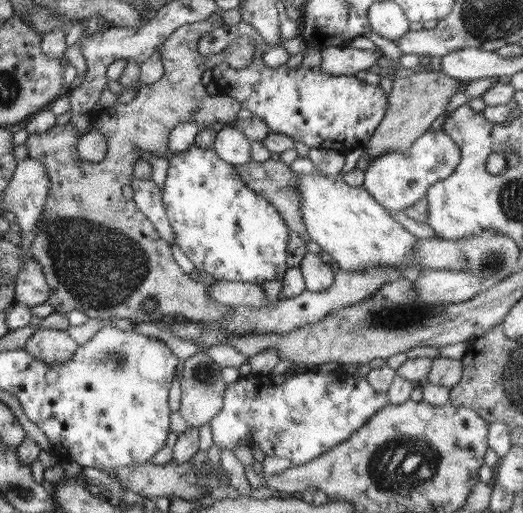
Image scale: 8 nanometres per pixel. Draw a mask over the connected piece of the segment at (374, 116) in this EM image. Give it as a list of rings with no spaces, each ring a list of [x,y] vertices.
[[[246,22],[212,30],[212,33],[201,37],[197,48],[204,57],[208,57],[226,50],[238,38],[243,37],[254,45],[252,61],[238,69],[230,67],[226,62],[217,63],[212,68],[212,82],[217,86],[218,95],[228,95],[247,106],[253,116],[266,122],[272,133],[288,135],[310,148],[327,148],[345,154],[364,146],[378,128],[378,124],[384,120],[388,99],[380,85],[368,84],[356,75],[324,74],[319,67],[300,65],[297,68],[288,68],[282,65],[270,68],[262,60],[268,45],[254,26]]]

